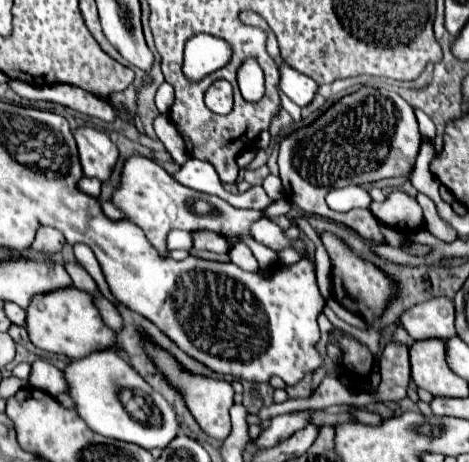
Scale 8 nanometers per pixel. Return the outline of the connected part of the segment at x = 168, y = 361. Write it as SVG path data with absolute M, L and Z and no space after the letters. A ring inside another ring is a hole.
M146 344L146 350L148 350L148 354L154 358L156 366L158 366L158 368L168 376L168 380L182 392L182 396L184 396L184 400L186 400L186 404L188 404L192 416L194 416L196 422L200 424L200 428L202 428L208 436L224 440L224 438L230 434L230 414L228 414L228 410L230 410L230 406L234 404L234 402L232 402L232 398L234 398L232 384L226 382L226 380L214 380L214 378L202 378L202 376L190 374L190 372L182 370L182 368L176 364L176 360L172 360L172 356L170 356L166 350L156 348L156 346L152 346L152 344Z

